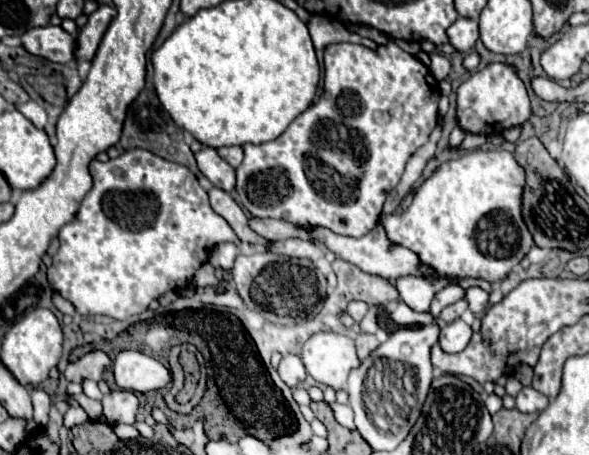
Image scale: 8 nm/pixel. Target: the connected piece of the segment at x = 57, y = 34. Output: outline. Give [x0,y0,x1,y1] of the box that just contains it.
[21,25,73,63]

